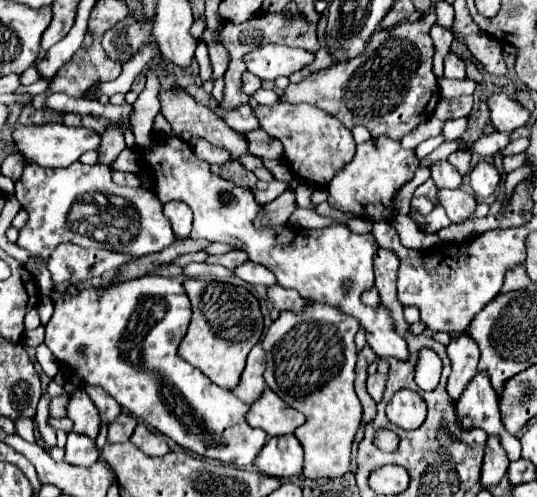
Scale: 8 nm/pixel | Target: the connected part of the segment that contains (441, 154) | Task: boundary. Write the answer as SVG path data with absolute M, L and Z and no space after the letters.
M461 138L450 142L444 142L438 149L426 156L424 159L420 160L420 166L431 166L437 161L447 160L451 153L461 147L462 143L463 141Z

